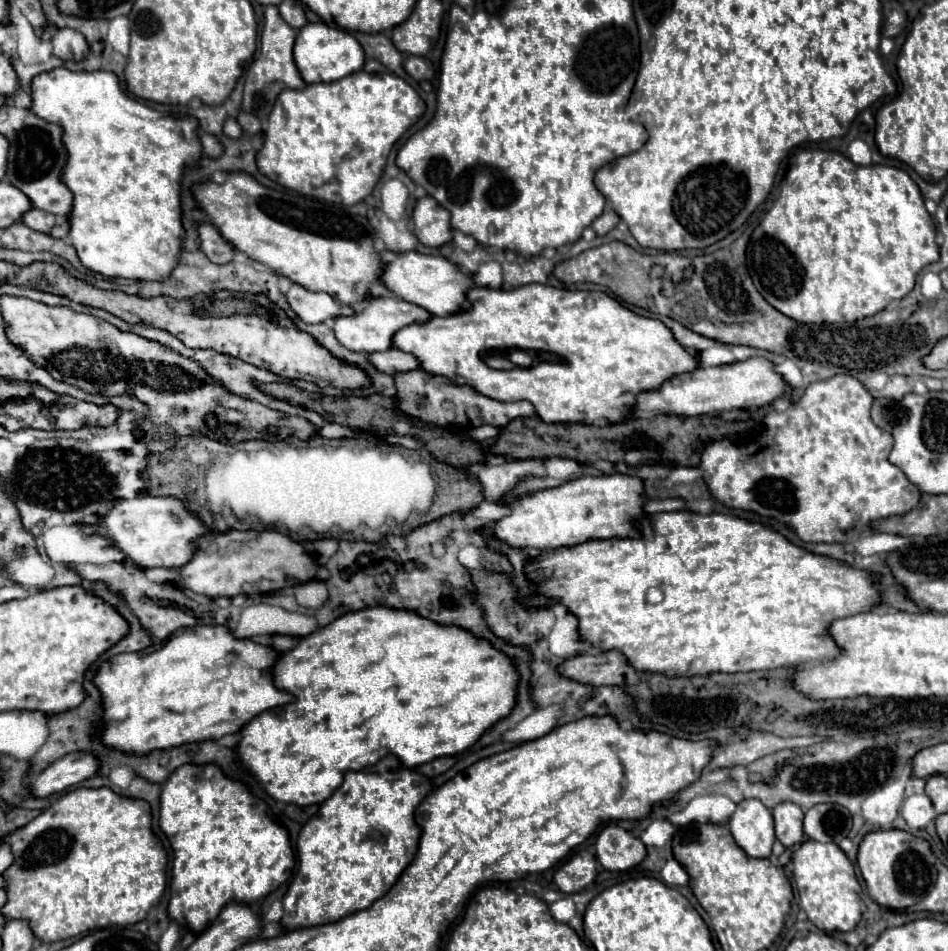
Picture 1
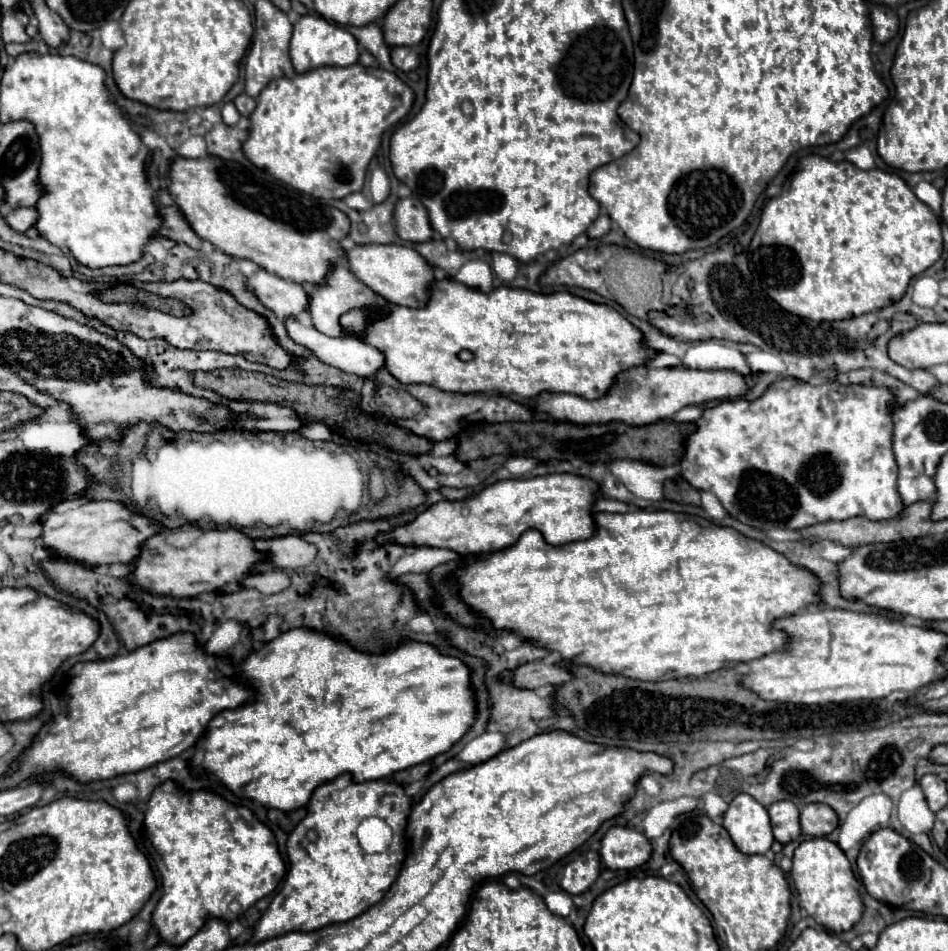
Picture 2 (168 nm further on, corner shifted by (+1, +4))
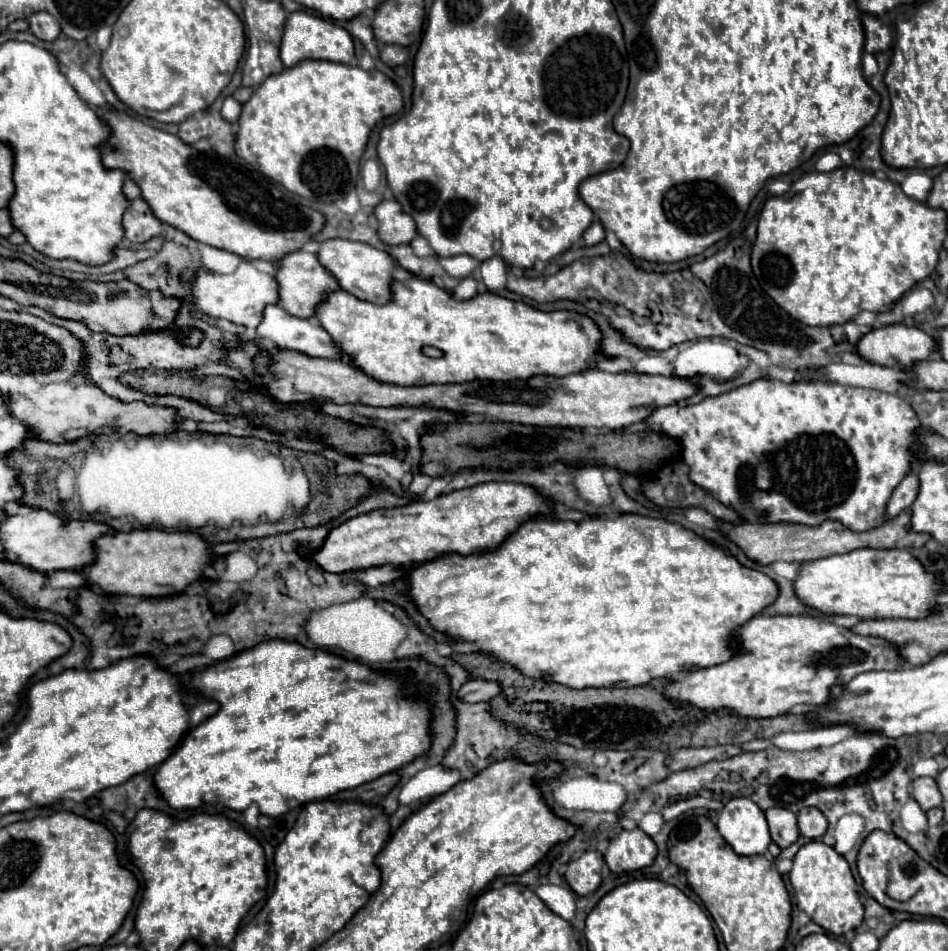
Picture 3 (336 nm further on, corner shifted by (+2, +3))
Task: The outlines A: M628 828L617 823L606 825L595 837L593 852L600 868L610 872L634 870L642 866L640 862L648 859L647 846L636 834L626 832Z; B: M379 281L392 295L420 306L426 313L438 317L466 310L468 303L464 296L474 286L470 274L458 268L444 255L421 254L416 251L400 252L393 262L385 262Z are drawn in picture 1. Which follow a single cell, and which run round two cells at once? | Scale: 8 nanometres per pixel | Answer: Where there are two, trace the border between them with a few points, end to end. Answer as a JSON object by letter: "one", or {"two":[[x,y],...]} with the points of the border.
{"A":"one","B":"one"}

